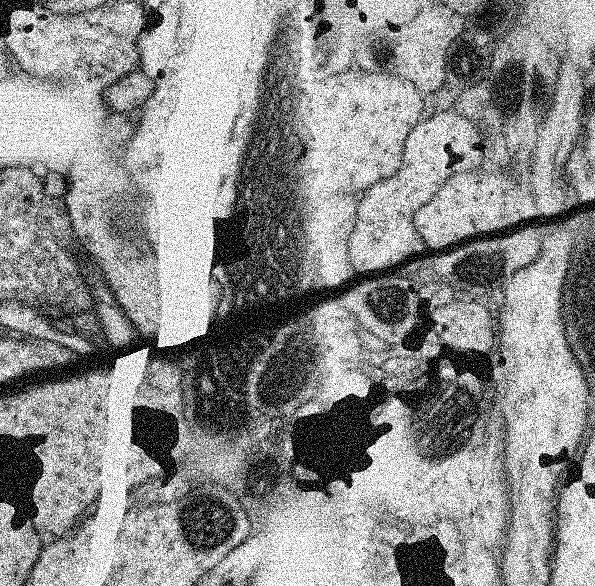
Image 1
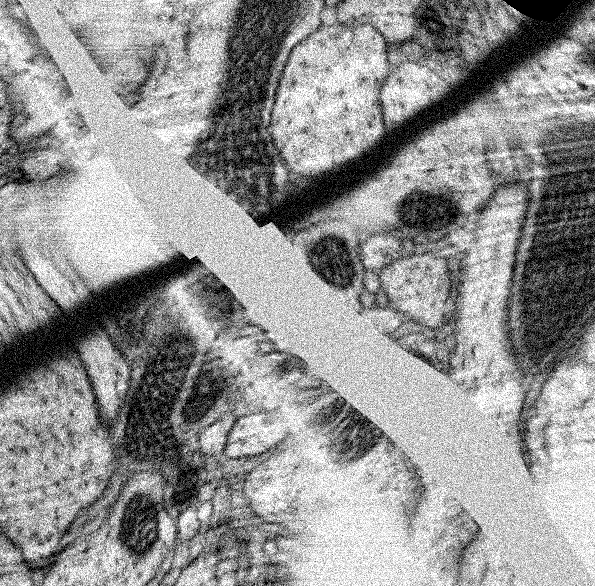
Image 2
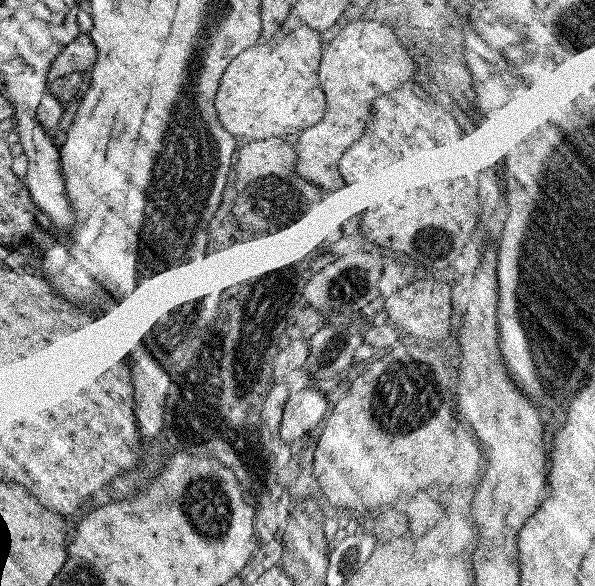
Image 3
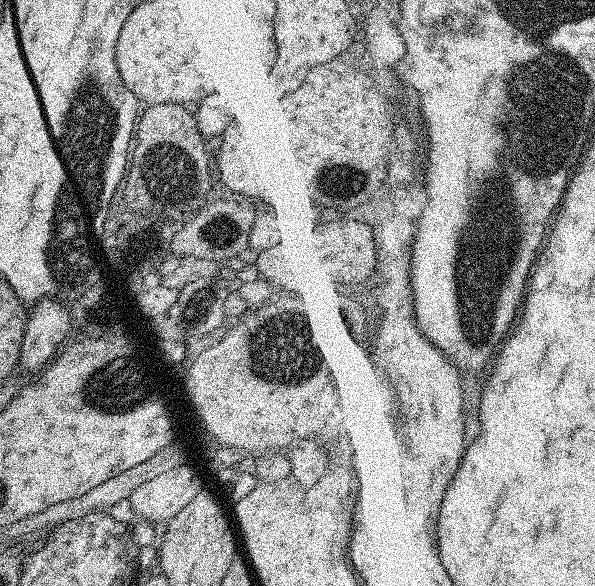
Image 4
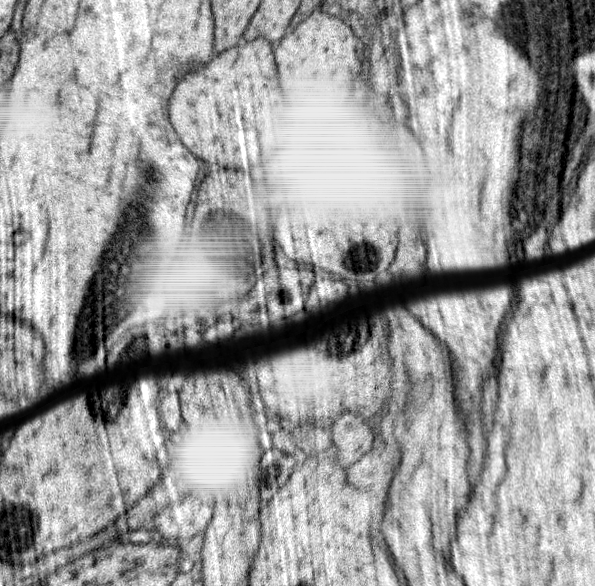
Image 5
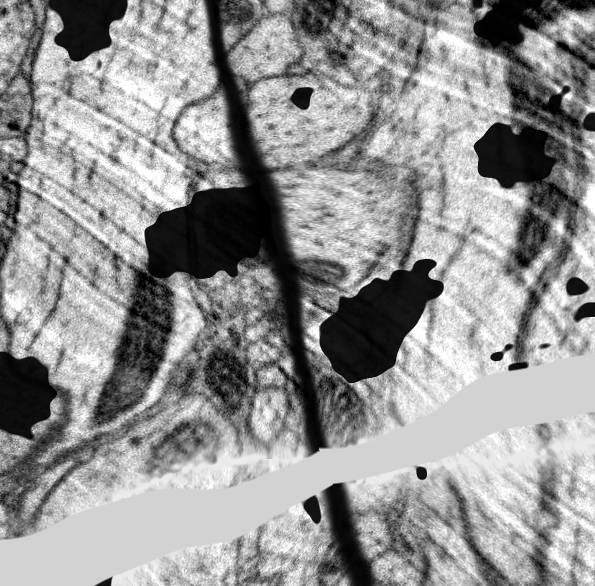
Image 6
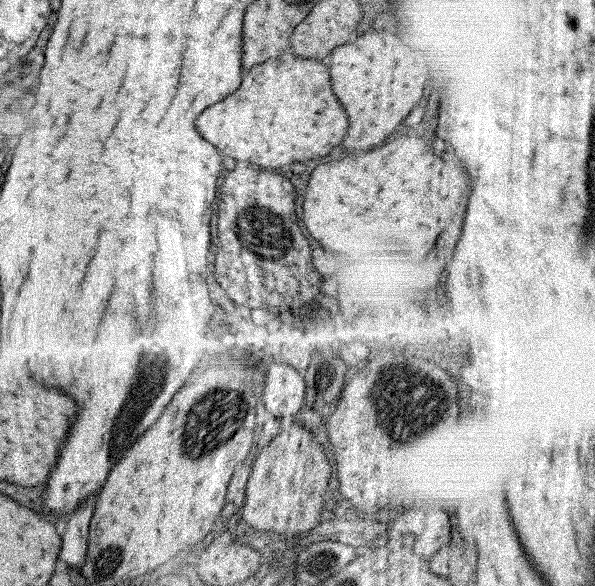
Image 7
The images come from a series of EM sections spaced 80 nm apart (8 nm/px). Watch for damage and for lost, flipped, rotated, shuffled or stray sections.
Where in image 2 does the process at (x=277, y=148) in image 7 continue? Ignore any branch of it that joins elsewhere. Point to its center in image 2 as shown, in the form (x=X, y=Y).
(x=327, y=97)

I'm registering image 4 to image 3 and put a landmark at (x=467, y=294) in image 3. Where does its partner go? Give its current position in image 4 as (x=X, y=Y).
(x=395, y=230)

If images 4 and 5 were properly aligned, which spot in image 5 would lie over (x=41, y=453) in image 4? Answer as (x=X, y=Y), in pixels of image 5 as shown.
(x=59, y=483)

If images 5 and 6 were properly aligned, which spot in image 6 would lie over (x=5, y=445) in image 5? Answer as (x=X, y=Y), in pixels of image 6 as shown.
(x=42, y=495)

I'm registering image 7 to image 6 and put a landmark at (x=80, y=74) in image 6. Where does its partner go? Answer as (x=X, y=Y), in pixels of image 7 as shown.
(x=97, y=54)

